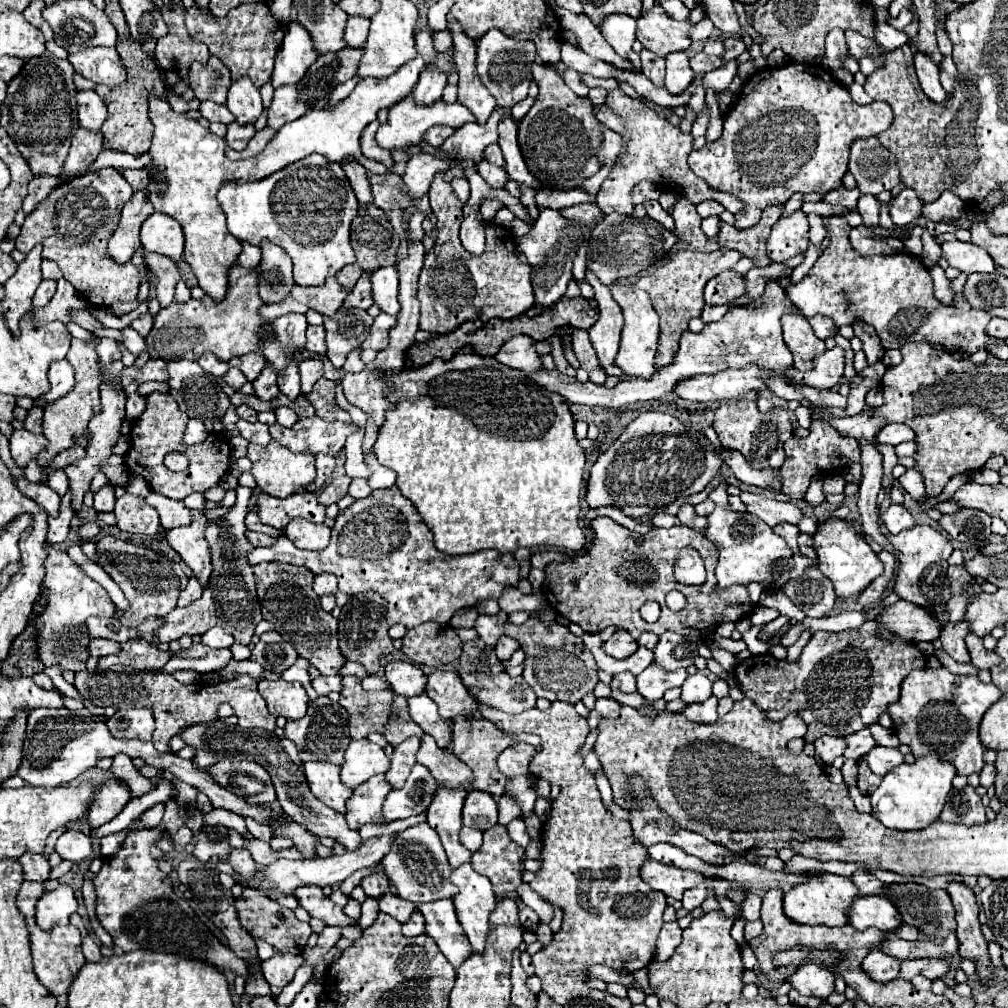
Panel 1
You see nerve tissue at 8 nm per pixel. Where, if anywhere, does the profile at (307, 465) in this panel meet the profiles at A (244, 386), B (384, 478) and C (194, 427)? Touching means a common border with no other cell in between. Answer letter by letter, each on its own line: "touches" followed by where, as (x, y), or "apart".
A: apart
B: apart
C: apart

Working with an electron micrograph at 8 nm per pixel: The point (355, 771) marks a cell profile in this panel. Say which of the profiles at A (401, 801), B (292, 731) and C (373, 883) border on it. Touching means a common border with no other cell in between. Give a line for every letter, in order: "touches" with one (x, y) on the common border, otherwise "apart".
A: apart
B: touches (344, 752)
C: apart

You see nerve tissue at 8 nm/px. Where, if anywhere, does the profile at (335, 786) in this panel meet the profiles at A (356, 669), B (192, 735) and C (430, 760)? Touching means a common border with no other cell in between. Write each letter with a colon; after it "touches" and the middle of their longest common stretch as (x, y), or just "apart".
A: apart
B: touches (315, 795)
C: apart

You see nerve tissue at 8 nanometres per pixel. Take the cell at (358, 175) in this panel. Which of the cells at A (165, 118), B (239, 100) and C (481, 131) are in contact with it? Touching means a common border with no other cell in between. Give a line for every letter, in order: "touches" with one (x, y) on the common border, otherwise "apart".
A: touches (362, 165)
B: apart
C: apart

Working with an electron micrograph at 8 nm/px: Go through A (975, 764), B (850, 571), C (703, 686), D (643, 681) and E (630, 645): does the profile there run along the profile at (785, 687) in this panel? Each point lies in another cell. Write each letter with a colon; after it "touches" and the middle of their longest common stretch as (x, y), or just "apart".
A: touches (900, 687)
B: apart
C: apart
D: apart
E: apart

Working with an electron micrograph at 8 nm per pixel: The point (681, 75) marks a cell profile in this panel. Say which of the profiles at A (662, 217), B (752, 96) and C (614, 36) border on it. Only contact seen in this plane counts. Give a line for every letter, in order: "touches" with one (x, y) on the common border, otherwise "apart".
A: apart
B: apart
C: apart

